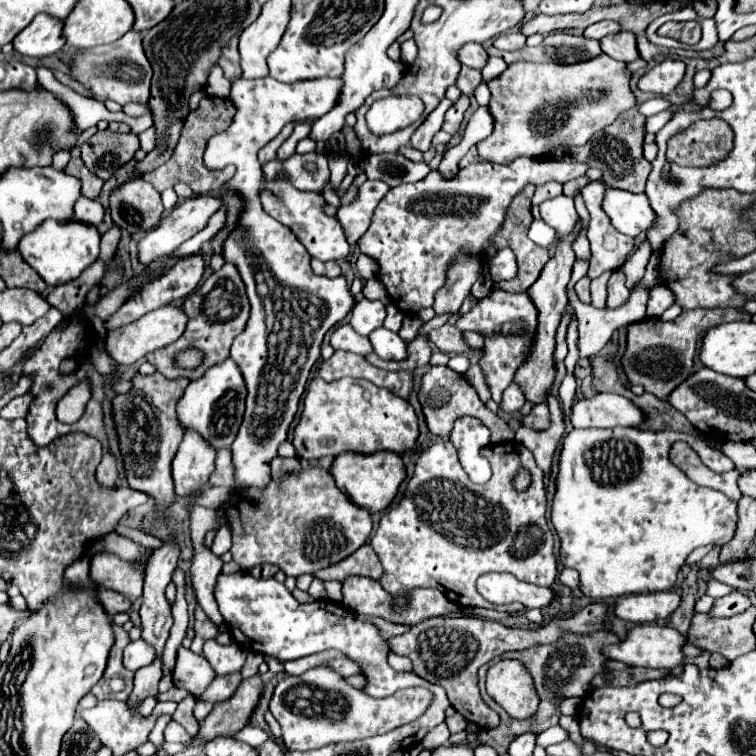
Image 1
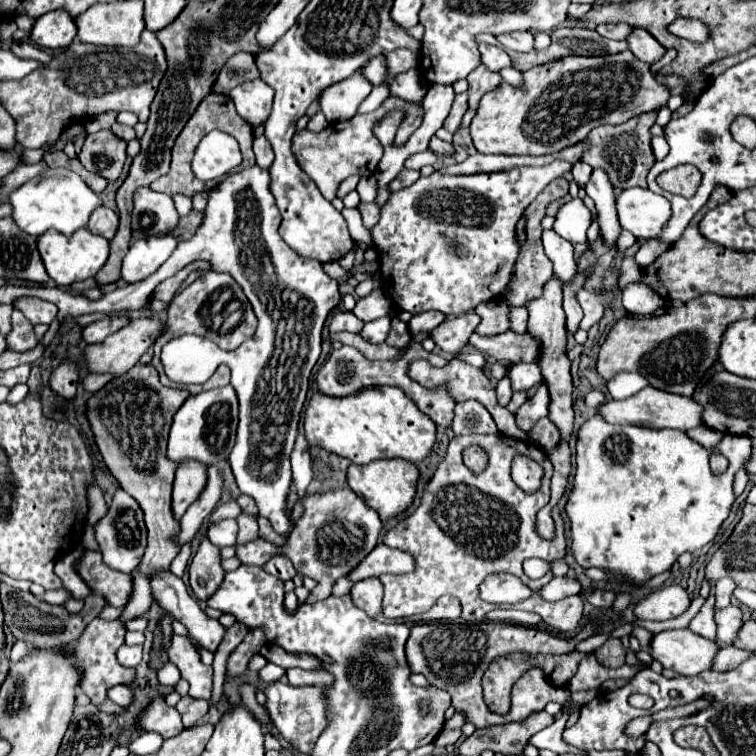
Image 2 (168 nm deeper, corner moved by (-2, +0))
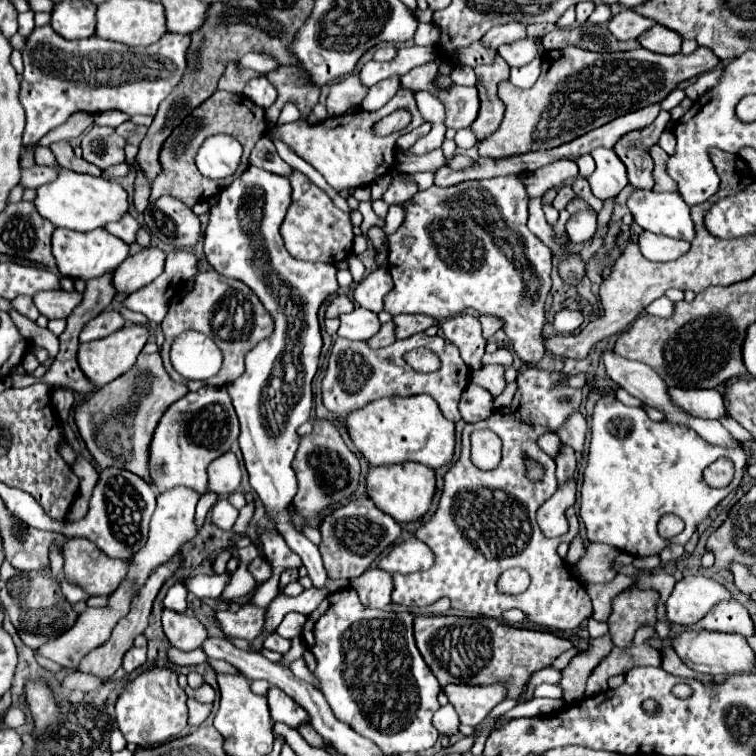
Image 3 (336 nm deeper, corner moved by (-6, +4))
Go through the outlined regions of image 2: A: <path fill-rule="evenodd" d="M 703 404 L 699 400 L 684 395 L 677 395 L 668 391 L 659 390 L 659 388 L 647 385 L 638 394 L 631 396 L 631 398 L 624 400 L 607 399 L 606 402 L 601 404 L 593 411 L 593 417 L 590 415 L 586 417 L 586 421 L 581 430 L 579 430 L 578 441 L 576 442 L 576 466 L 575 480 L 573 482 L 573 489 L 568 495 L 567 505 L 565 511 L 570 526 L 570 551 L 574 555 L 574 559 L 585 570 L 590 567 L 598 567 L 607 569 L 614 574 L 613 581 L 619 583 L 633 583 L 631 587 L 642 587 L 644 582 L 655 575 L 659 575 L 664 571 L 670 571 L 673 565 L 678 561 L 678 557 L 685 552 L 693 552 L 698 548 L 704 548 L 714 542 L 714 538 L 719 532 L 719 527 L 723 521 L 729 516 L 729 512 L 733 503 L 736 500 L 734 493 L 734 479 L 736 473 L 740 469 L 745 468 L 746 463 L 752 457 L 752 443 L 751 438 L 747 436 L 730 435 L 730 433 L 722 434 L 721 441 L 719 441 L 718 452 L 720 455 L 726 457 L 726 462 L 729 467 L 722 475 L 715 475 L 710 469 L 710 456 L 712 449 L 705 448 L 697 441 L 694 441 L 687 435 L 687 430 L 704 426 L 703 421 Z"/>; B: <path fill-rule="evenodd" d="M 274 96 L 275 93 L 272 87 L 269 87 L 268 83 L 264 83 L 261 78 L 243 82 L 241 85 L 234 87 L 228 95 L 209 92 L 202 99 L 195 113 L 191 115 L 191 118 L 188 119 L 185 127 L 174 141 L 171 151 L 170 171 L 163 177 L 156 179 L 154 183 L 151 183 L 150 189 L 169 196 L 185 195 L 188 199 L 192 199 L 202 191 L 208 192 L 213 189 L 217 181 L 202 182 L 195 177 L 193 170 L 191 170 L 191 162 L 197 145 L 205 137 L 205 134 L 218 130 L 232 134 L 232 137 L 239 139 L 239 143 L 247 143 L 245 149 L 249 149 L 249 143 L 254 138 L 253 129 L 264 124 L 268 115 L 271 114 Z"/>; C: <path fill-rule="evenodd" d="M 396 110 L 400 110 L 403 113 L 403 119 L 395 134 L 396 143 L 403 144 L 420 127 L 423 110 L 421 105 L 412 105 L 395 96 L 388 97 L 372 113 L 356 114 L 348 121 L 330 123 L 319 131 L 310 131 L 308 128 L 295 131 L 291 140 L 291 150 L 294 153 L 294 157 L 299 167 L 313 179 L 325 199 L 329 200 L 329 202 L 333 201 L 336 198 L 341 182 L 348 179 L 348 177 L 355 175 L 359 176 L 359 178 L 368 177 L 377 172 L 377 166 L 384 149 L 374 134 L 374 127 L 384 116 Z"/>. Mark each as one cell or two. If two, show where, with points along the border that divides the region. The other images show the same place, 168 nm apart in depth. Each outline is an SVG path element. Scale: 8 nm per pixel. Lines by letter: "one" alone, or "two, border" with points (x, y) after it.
A: two, border (594, 411), (597, 411), (609, 422), (635, 424), (649, 428), (672, 427), (686, 432)
B: two, border (228, 94), (235, 109), (254, 127)
C: one

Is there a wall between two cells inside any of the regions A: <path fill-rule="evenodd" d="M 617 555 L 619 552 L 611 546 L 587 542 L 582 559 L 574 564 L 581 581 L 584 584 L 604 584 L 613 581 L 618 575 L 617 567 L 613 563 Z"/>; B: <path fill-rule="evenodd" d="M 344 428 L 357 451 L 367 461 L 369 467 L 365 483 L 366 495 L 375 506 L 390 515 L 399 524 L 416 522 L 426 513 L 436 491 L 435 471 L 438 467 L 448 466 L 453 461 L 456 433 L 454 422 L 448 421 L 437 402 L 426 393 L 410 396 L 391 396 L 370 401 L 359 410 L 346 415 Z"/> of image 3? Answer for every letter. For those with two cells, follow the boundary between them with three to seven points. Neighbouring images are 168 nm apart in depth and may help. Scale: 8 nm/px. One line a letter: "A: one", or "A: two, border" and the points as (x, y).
A: one
B: two, border (371, 466), (414, 460), (426, 464), (433, 470)

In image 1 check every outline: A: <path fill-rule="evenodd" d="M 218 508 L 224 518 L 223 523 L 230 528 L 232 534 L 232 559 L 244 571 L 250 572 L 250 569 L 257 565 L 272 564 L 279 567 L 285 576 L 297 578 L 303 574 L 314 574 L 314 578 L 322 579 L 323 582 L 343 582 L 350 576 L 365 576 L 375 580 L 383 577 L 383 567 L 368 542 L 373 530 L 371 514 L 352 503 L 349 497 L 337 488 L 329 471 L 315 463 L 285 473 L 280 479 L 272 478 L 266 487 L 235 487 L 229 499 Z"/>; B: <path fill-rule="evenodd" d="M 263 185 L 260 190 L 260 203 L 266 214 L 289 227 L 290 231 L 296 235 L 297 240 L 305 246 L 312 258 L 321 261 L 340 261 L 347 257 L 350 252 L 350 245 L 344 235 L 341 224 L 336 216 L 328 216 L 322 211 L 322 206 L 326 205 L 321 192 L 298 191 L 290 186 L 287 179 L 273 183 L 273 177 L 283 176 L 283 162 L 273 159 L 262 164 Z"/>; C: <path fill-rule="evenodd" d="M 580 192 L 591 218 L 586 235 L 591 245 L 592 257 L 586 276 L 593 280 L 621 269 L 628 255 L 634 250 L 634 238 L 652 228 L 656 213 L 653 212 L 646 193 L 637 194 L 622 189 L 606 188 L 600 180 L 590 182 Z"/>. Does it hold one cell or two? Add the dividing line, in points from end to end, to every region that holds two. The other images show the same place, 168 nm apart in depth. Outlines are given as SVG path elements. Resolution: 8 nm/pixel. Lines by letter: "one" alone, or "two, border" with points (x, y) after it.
A: two, border (367, 542), (359, 546), (351, 554), (317, 570), (314, 574)
B: one
C: two, border (606, 188), (600, 203), (602, 211), (618, 231), (633, 238)

